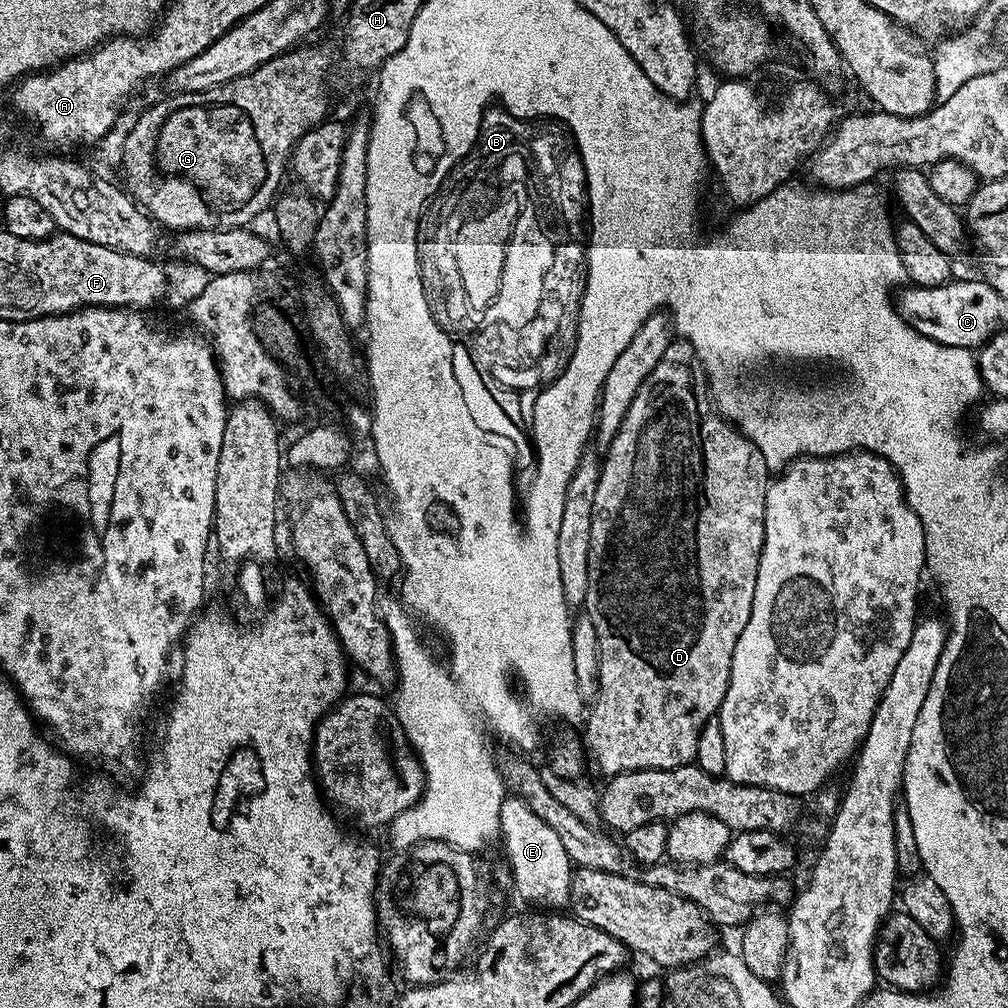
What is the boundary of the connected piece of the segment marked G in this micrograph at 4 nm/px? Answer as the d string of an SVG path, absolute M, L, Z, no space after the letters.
M214 100L176 106L162 116L156 130L150 164L152 176L158 180L180 180L180 184L188 184L200 196L202 210L213 211L206 212L208 220L202 222L202 228L234 228L234 222L222 222L224 216L242 210L270 180L268 176L272 176L268 166L262 168L253 130L254 118L234 106L234 102Z

